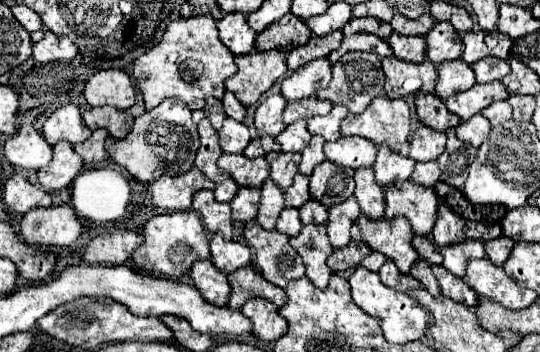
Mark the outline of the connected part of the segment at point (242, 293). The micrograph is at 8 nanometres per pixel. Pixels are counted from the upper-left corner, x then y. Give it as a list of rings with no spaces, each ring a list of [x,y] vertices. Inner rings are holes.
[[[252,265],[236,269],[234,273],[228,275],[228,283],[230,283],[230,301],[228,307],[230,309],[240,309],[248,299],[252,297],[264,297],[270,303],[274,303],[276,307],[282,307],[288,299],[286,291],[268,283],[260,271]]]

